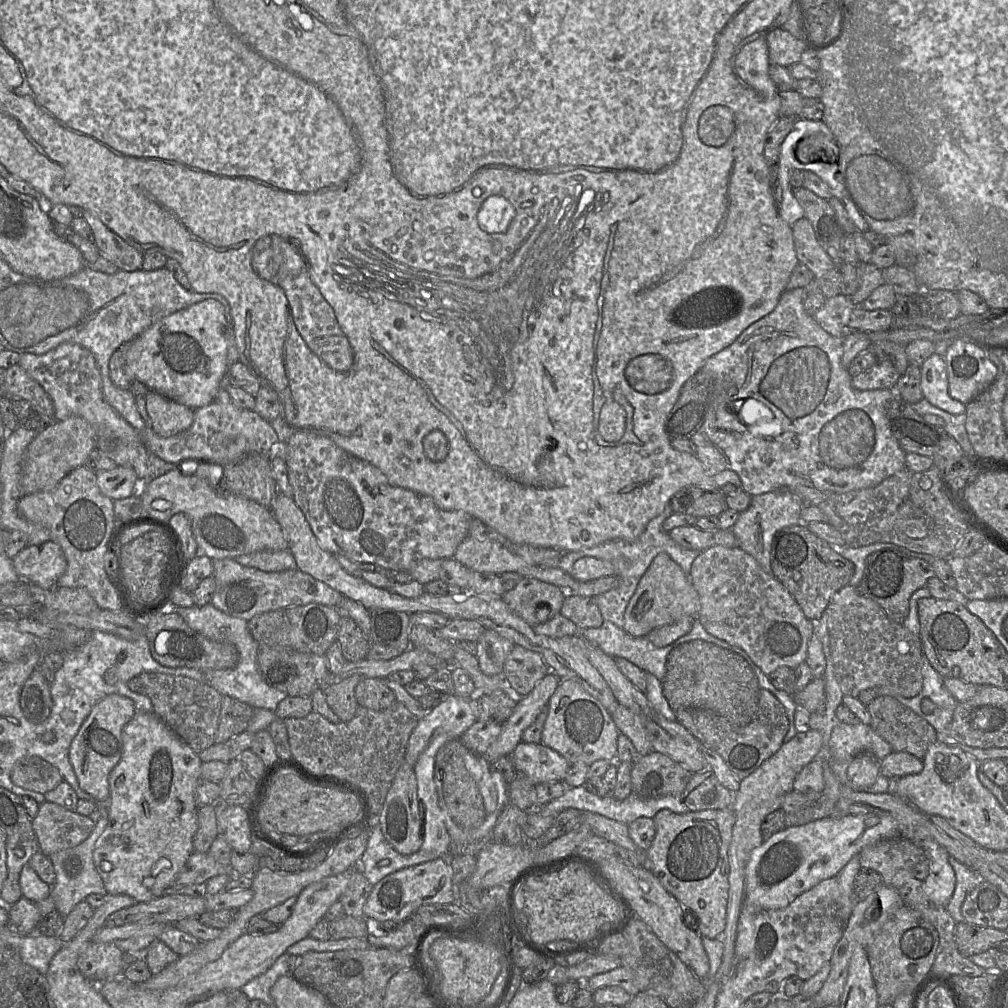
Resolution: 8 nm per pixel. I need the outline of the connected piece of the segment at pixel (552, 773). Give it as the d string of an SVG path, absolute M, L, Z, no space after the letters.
M521 741L510 755L517 772L521 772L535 785L543 782L564 782L571 764L558 752L542 743Z

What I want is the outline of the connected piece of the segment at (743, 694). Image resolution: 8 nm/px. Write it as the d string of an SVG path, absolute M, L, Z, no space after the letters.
M691 640L676 646L668 655L662 690L673 711L709 710L733 724L746 726L757 711L761 687L755 672L739 654L711 642Z

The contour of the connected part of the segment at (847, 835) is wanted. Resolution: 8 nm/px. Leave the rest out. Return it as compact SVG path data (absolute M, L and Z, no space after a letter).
M872 812L829 816L801 826L785 827L751 852L745 869L745 904L762 910L785 908L819 882L837 876L866 846L895 837L901 837L898 822Z

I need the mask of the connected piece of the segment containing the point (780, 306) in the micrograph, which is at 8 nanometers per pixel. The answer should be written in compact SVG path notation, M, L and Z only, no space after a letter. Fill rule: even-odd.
M796 288L793 290L785 290L783 292L783 294L781 295L778 304L776 305L775 309L770 312L768 315L764 316L763 318L761 318L760 320L752 323L750 326L748 326L739 336L738 338L728 347L726 347L725 349L721 350L720 352L716 353L715 355L711 356L706 362L705 364L701 367L701 371L706 373L706 379L709 382L710 385L710 397L709 397L709 406L707 409L707 413L706 413L706 417L705 417L705 421L704 424L702 425L702 427L697 431L697 433L695 433L690 439L691 441L695 444L696 446L696 457L700 460L700 462L702 463L702 466L704 468L705 471L705 479L707 477L712 477L715 476L716 474L725 471L725 470L729 470L729 471L734 471L738 477L741 480L741 488L744 492L746 492L748 495L751 496L751 503L749 505L749 507L741 512L739 514L738 520L736 521L736 523L734 524L734 526L732 527L732 529L730 529L733 534L735 535L737 541L739 542L739 547L742 548L745 552L747 552L748 554L750 554L751 556L753 556L755 558L755 560L758 562L758 564L760 565L760 567L768 574L773 575L773 571L771 568L771 549L772 549L772 544L773 544L773 540L775 535L782 529L789 527L789 526L794 526L797 525L799 523L802 523L801 521L801 511L804 507L804 503L803 501L794 493L792 493L791 490L792 488L796 487L796 486L808 486L811 488L815 488L824 492L831 492L831 493L836 493L836 494L842 494L842 493L846 493L849 491L853 491L853 490L859 490L859 489L864 489L864 488L872 488L877 486L878 484L880 484L883 480L885 480L886 478L894 475L895 473L899 472L900 470L906 468L905 465L905 457L906 457L906 453L902 450L902 448L899 446L897 440L895 439L895 437L892 434L891 428L890 428L890 424L887 418L887 403L894 397L898 396L896 394L895 389L878 389L878 390L866 390L866 391L860 391L860 390L856 390L853 388L852 384L851 384L851 380L852 377L850 376L850 374L848 373L847 368L845 368L842 363L841 363L841 358L842 358L842 354L843 354L843 338L835 338L833 336L831 336L829 333L827 333L816 321L815 319L808 315L804 309L804 299L806 296L806 290L803 288ZM740 399L755 399L758 400L760 402L762 402L764 405L766 405L773 413L773 419L771 421L762 421L762 422L758 422L757 424L754 425L746 425L745 423L743 423L741 421L741 419L739 418L739 412L738 414L736 413L736 408L734 408L734 401L736 400L740 400Z

